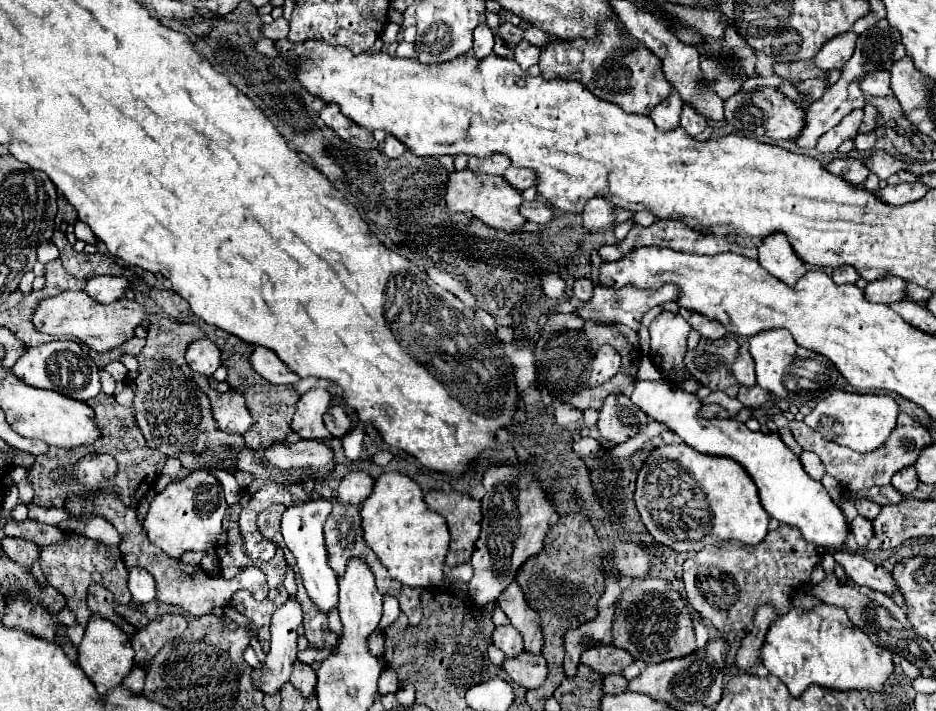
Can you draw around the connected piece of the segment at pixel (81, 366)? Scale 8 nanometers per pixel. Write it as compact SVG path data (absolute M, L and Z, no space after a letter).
M52 341L38 347L28 347L12 367L12 373L32 387L52 389L80 401L88 401L100 393L98 367L88 351L84 351L76 341Z

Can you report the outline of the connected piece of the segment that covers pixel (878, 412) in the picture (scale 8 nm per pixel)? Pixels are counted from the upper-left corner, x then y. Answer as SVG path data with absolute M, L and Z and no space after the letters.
M834 391L826 399L822 399L812 409L810 415L804 417L804 423L816 429L828 441L866 453L886 441L888 433L892 433L892 429L896 427L896 417L898 417L898 405L890 395L860 395L860 393Z

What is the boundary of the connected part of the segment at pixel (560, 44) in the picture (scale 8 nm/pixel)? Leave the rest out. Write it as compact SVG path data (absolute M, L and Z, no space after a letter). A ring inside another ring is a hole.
M606 21L600 25L600 31L610 31L610 35L600 35L594 41L574 39L574 41L554 41L550 43L540 57L540 71L544 79L576 79L586 89L590 89L600 99L612 101L620 105L626 113L650 113L660 101L668 97L672 91L672 85L664 81L664 71L658 63L658 57L652 55L648 49L634 49L628 51L624 47L624 37L620 37L620 31L616 23ZM582 51L582 61L572 61L570 53Z

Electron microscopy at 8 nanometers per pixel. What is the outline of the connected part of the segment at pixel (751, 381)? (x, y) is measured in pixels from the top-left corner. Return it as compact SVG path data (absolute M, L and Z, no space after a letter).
M740 351L734 365L732 365L732 373L738 379L740 385L744 387L752 387L756 385L756 375L754 375L754 365L752 365L752 357L748 351Z

